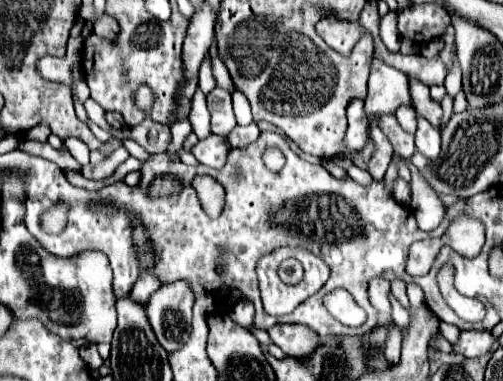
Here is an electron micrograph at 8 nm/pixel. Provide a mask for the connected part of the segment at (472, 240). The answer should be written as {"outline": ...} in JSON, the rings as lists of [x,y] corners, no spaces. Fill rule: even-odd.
{"outline":[[[460,213],[456,219],[450,221],[450,227],[440,237],[442,245],[452,247],[456,253],[467,258],[477,256],[484,247],[485,228],[484,223],[472,215]]]}

